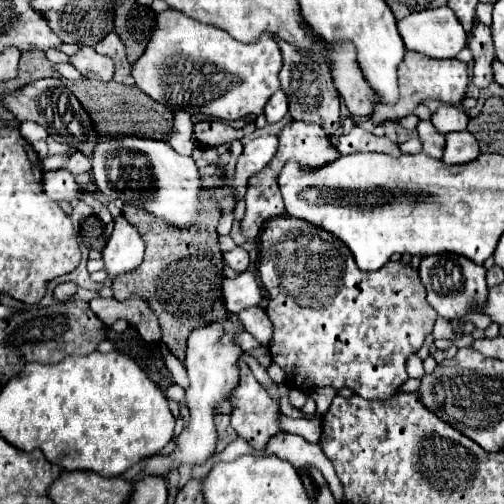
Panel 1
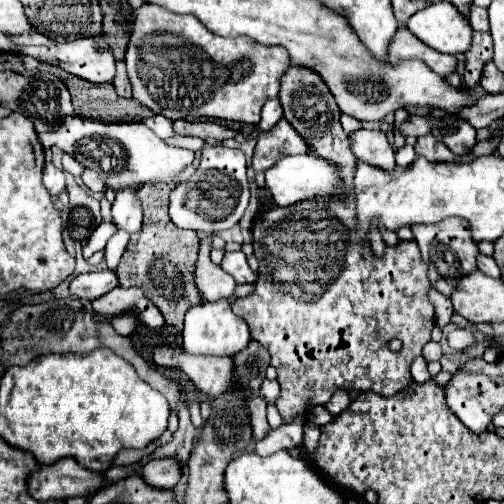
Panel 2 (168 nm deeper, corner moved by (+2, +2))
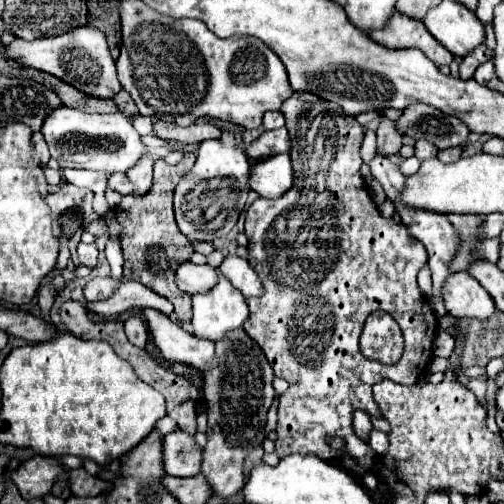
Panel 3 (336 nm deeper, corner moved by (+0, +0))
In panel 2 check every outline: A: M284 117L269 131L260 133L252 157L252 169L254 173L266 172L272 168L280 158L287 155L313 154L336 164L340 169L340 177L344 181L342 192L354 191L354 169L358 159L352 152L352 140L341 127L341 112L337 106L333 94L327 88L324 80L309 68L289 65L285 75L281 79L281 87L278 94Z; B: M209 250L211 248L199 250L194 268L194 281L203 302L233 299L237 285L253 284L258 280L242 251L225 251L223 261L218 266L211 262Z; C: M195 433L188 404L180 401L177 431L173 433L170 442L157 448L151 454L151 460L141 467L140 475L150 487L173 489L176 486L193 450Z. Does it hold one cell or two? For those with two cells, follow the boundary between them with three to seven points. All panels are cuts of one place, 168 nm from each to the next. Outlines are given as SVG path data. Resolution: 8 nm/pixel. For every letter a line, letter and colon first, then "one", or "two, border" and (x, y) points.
A: two, border (284, 116), (284, 119), (307, 144), (310, 153)
B: two, border (221, 265), (229, 274), (238, 284)
C: two, border (153, 457), (174, 456), (183, 465)

